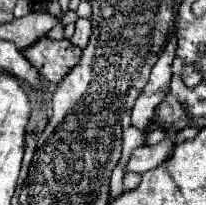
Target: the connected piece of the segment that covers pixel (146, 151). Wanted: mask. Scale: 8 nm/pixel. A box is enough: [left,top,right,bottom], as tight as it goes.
[127,128,177,172]

